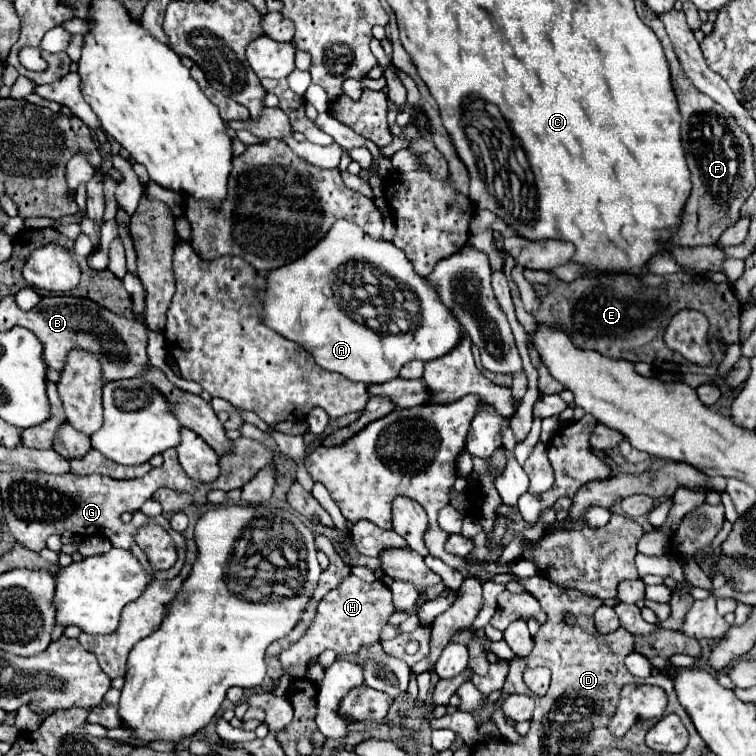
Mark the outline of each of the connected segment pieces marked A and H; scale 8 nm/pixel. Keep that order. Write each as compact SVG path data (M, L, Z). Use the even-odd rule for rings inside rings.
M345 219L335 221L331 229L325 233L325 237L313 249L309 249L303 257L299 257L297 261L291 261L289 265L283 265L281 269L267 271L265 283L267 283L267 289L263 299L263 311L265 311L263 323L269 325L273 331L281 333L283 337L303 345L313 355L317 365L321 365L323 369L337 371L349 377L351 381L363 381L365 385L385 383L395 379L399 375L399 369L407 361L413 361L413 359L431 361L431 359L443 357L445 353L453 351L453 347L459 345L463 337L463 327L453 315L453 311L443 305L437 289L433 289L433 285L413 269L413 263L407 259L405 251L395 247L391 241L369 237L359 225L353 225ZM373 265L391 267L391 269L389 273L381 273L381 269ZM353 277L361 279L361 287L353 287Z
M351 573L321 599L313 625L307 629L307 633L279 655L283 673L287 673L295 665L307 665L313 657L321 655L327 649L333 649L337 655L345 655L345 653L357 655L361 647L379 641L381 627L387 623L393 611L395 609L391 603L389 587L385 587L381 581L375 583L361 581Z

